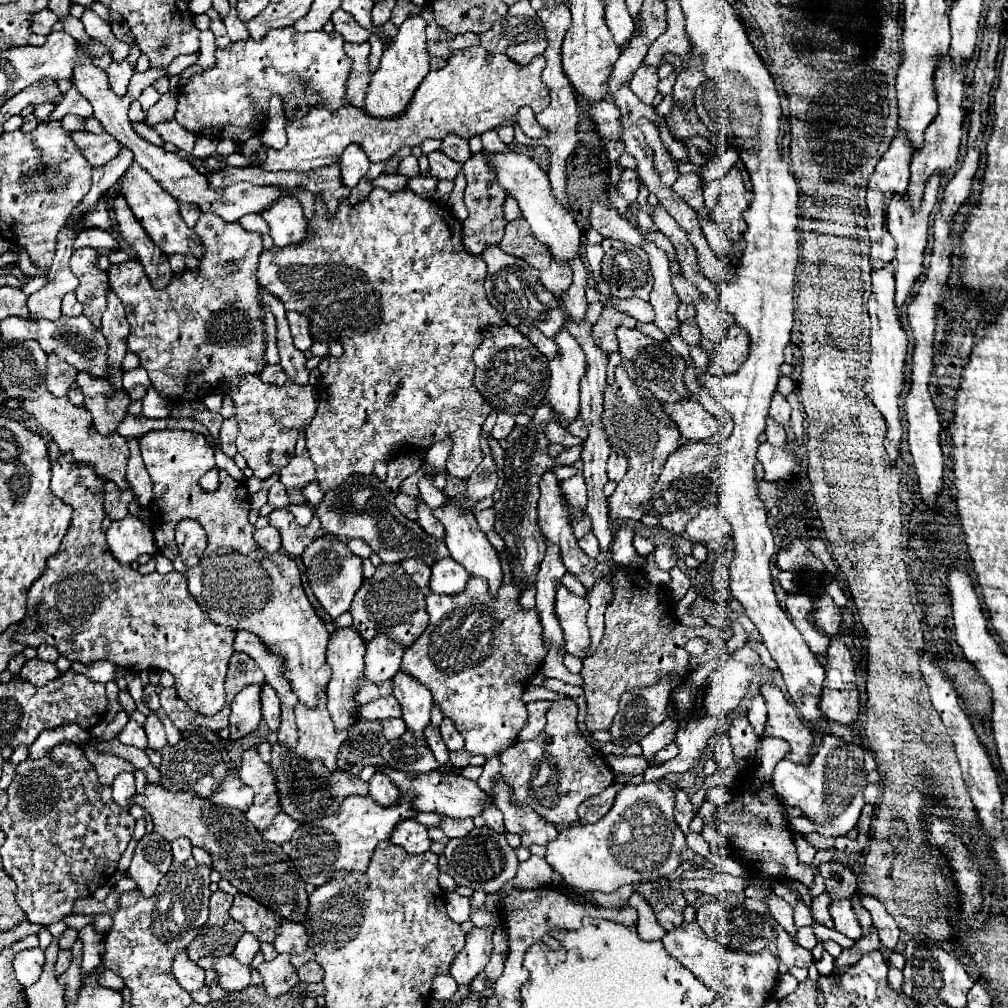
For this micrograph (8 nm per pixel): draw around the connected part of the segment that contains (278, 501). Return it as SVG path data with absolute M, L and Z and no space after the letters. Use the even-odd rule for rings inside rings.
M279 481L269 489L269 505L287 507L287 493L285 493L285 487Z

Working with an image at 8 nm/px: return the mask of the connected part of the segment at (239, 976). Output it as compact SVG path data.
M201 957L197 961L201 969L213 969L217 973L217 985L225 991L241 991L251 981L251 969L241 965L235 957Z

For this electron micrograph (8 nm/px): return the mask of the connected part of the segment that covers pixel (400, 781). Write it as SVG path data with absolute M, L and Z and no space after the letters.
M377 767L377 771L387 773L399 787L399 791L415 791L415 807L419 811L433 811L445 817L455 817L455 819L465 819L465 817L477 817L483 813L485 805L493 805L493 797L487 795L485 791L479 789L479 785L463 775L443 775L441 771L429 771L421 773L415 779L411 779L411 773L401 773L395 769L383 769Z

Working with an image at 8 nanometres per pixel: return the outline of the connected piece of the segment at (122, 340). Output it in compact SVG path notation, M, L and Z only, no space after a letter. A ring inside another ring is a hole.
M109 289L107 293L107 309L103 313L101 331L109 341L109 369L113 371L113 379L109 383L113 389L121 389L121 361L127 353L127 337L129 337L129 323L125 319L125 307L119 297Z

